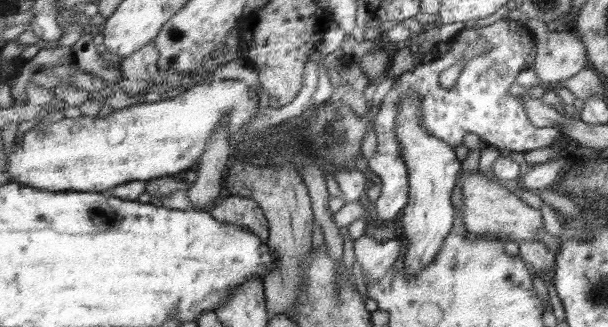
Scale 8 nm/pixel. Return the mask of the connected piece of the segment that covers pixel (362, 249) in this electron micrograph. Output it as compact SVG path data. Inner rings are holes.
M364 234L355 239L354 244L355 259L361 265L361 274L367 283L383 279L403 251L400 237L383 243L380 238Z

